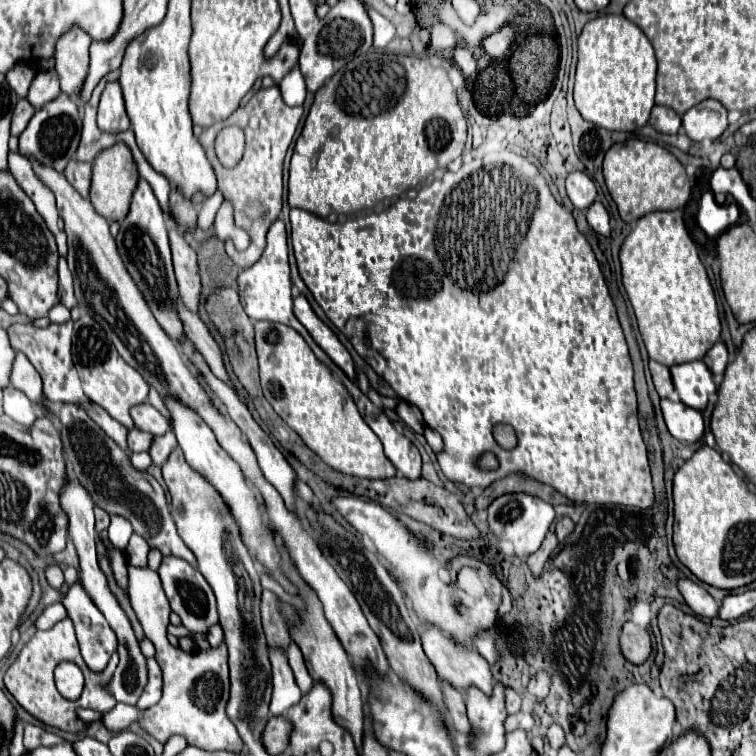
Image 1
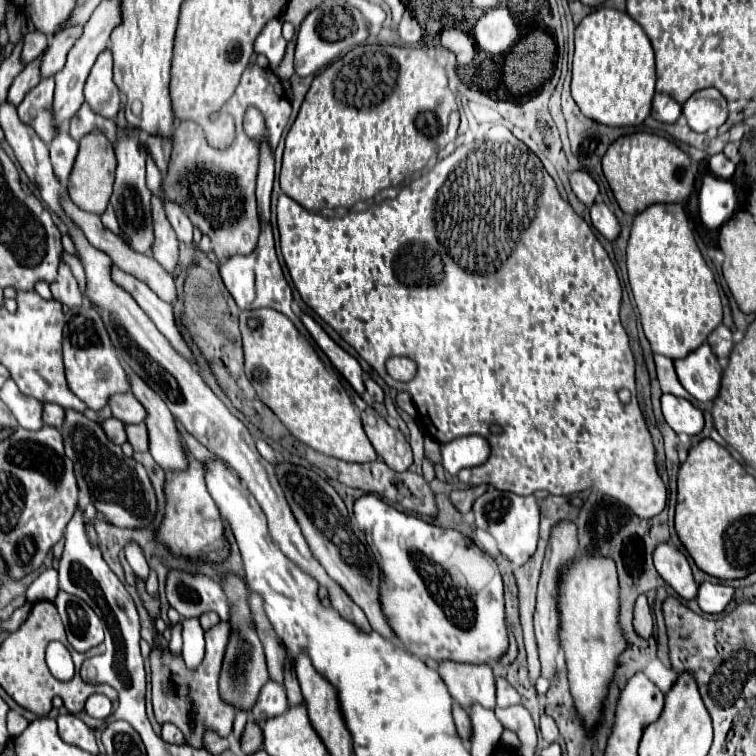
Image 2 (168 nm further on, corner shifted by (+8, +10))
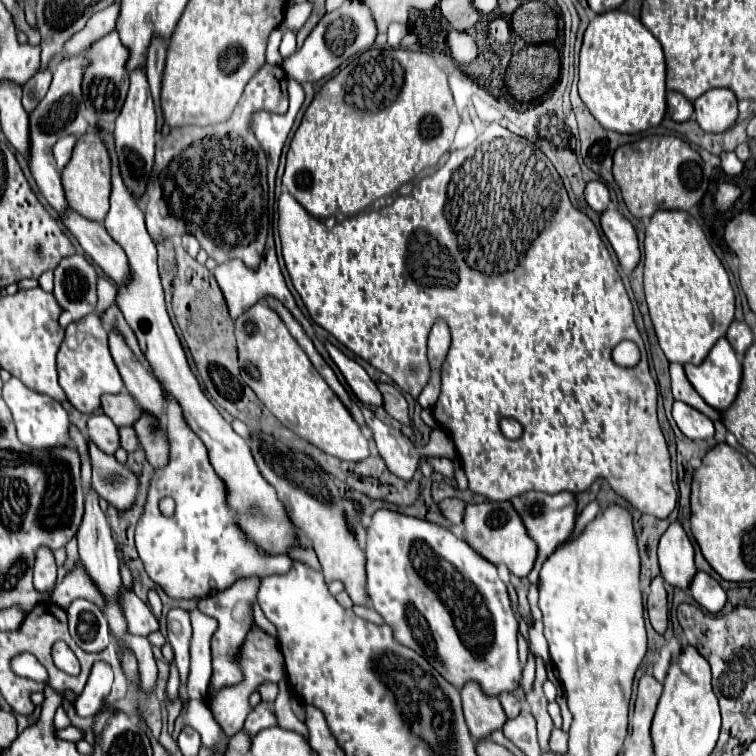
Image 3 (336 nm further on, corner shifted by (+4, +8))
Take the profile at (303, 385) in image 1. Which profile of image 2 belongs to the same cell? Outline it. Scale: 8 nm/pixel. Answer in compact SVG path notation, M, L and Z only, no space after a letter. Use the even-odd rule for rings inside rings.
M257 308L243 310L239 322L247 378L263 404L275 412L289 432L325 456L357 464L377 460L353 400L341 386L337 386L337 380L319 360L315 348L297 332L287 316L271 308Z

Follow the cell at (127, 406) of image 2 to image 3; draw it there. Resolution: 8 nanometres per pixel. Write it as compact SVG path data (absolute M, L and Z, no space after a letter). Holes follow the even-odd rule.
M103 394L101 396L103 412L113 420L115 426L133 426L139 416L139 408L131 394Z

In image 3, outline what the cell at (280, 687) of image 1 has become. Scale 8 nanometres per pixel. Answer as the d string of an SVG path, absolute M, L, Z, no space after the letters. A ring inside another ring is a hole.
M261 702L259 706L253 708L253 712L247 716L245 720L245 726L243 730L249 734L249 738L253 738L257 732L265 730L265 728L271 728L277 724L277 718L275 718L275 710L271 704L267 702Z

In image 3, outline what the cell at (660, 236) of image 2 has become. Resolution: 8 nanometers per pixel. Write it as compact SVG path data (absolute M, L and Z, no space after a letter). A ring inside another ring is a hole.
M683 210L655 212L645 234L645 298L659 346L669 362L701 364L735 316L729 274L697 220Z

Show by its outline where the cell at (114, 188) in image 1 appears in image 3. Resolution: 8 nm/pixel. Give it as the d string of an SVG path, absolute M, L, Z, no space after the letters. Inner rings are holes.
M87 130L83 136L77 138L77 144L73 148L71 160L61 172L61 182L65 190L65 198L75 212L81 216L87 216L87 220L103 222L107 208L109 208L109 194L111 194L111 160L105 144L99 140L95 130Z

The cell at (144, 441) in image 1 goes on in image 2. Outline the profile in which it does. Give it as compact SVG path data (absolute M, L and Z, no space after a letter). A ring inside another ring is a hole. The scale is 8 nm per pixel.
M109 418L109 420L105 420L103 422L103 430L107 430L107 436L115 442L115 444L123 444L123 442L127 442L127 432L125 432L125 426L123 426L123 422L121 420L117 420L117 418Z

